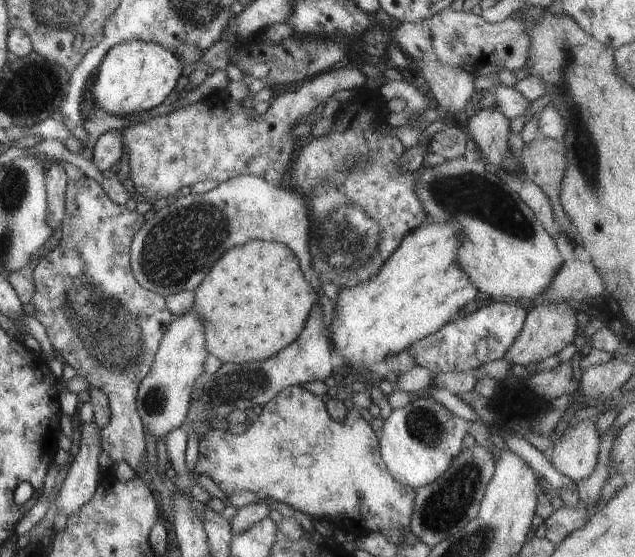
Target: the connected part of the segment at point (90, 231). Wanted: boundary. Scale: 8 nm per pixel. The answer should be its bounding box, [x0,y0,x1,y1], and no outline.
[32,175,177,526]

